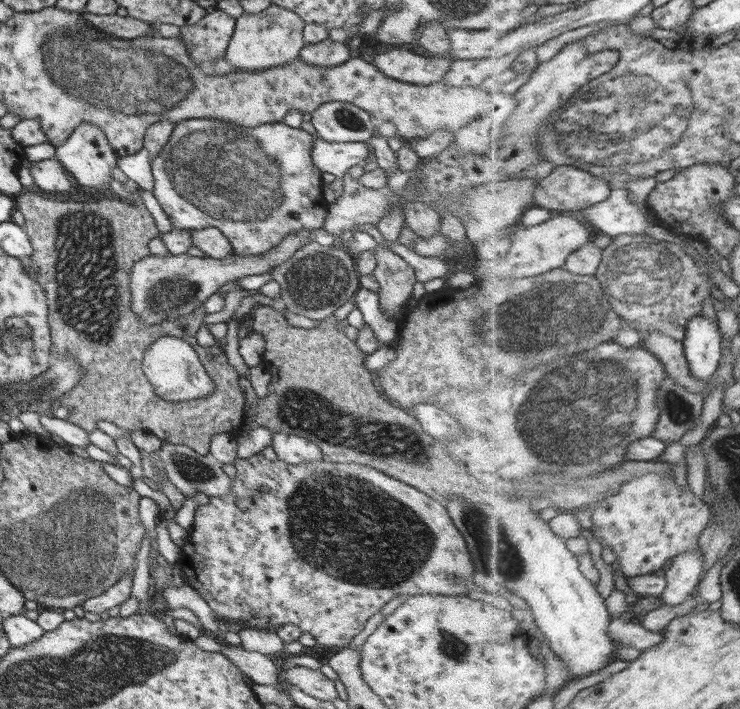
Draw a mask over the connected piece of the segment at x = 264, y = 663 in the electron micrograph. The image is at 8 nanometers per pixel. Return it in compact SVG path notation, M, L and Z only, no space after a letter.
M224 643L220 653L227 656L255 684L274 687L278 677L283 676L279 663L261 652L248 652L241 646Z

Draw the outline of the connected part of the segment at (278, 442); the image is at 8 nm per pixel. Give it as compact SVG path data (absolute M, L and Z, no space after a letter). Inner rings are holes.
M274 432L271 446L277 458L288 464L303 464L326 459L323 452L313 442L292 434Z

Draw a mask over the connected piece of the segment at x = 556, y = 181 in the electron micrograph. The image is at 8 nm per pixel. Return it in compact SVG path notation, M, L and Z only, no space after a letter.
M574 165L557 166L548 176L541 179L534 190L534 203L539 208L554 213L574 213L584 210L611 198L615 187L609 181L582 170Z

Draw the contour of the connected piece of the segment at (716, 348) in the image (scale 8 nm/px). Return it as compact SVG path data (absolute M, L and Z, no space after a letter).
M696 315L691 318L685 338L686 357L693 373L703 381L709 380L722 362L722 332L712 318Z

